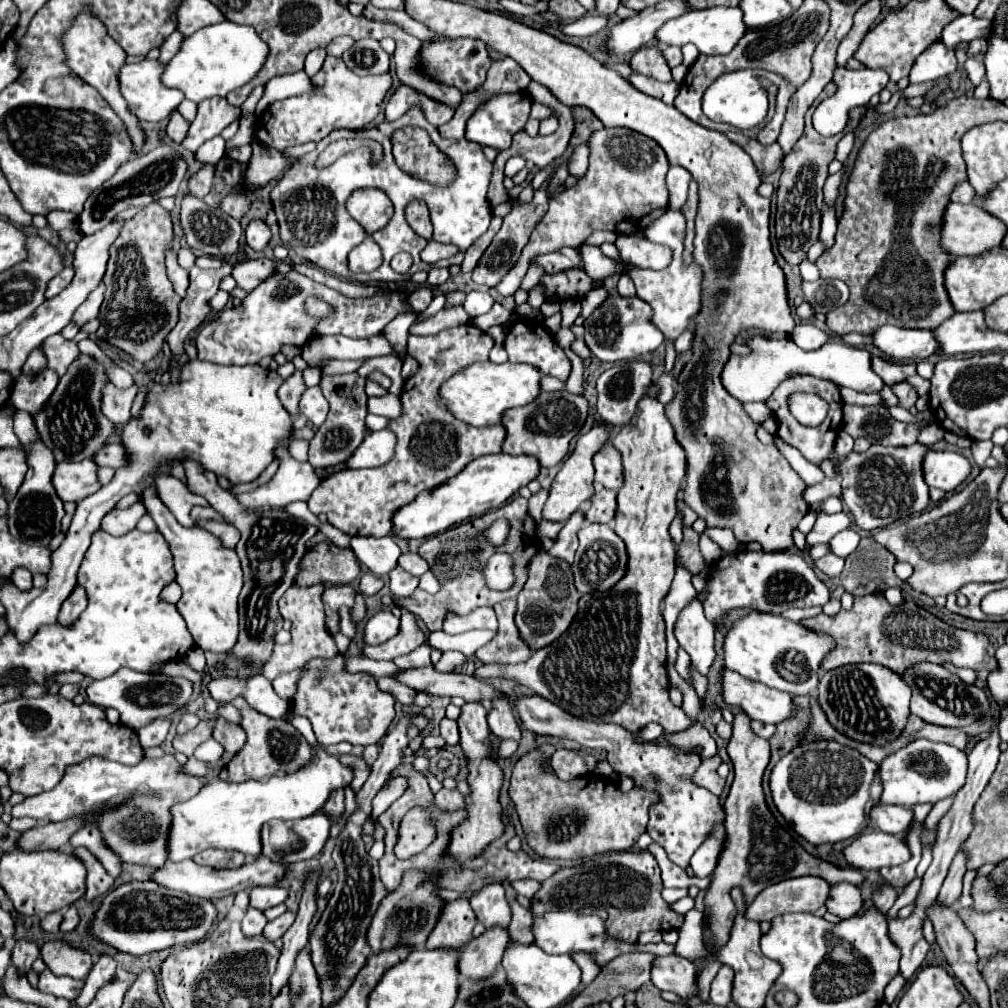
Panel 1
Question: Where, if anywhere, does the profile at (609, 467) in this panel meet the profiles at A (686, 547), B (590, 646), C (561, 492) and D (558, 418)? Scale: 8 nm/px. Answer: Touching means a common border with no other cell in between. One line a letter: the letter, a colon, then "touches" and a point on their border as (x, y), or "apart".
A: apart
B: touches (621, 463)
C: touches (593, 465)
D: apart

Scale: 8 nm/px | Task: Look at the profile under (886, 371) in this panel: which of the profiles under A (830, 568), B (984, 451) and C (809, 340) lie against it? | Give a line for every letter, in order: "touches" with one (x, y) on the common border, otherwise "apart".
A: apart
B: apart
C: apart

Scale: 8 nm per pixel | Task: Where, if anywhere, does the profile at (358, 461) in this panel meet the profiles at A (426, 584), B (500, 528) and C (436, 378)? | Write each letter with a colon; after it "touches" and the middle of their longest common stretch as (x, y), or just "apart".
A: apart
B: apart
C: touches (386, 463)

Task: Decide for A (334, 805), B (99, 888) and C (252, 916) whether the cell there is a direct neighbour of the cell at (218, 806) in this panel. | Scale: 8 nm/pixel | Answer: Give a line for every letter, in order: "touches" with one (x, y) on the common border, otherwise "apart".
A: touches (328, 798)
B: apart
C: apart

